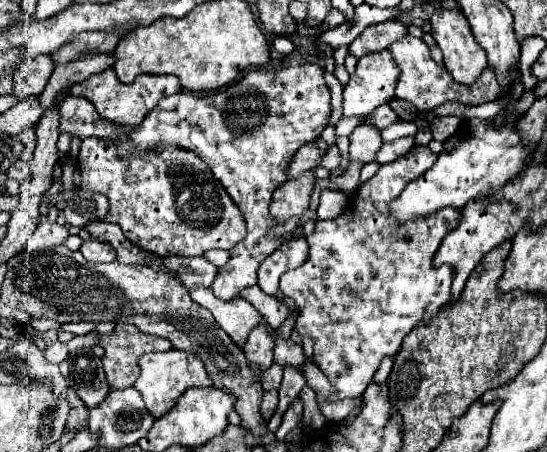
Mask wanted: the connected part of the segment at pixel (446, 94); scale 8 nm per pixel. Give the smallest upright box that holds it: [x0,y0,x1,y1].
[388,34,504,114]

